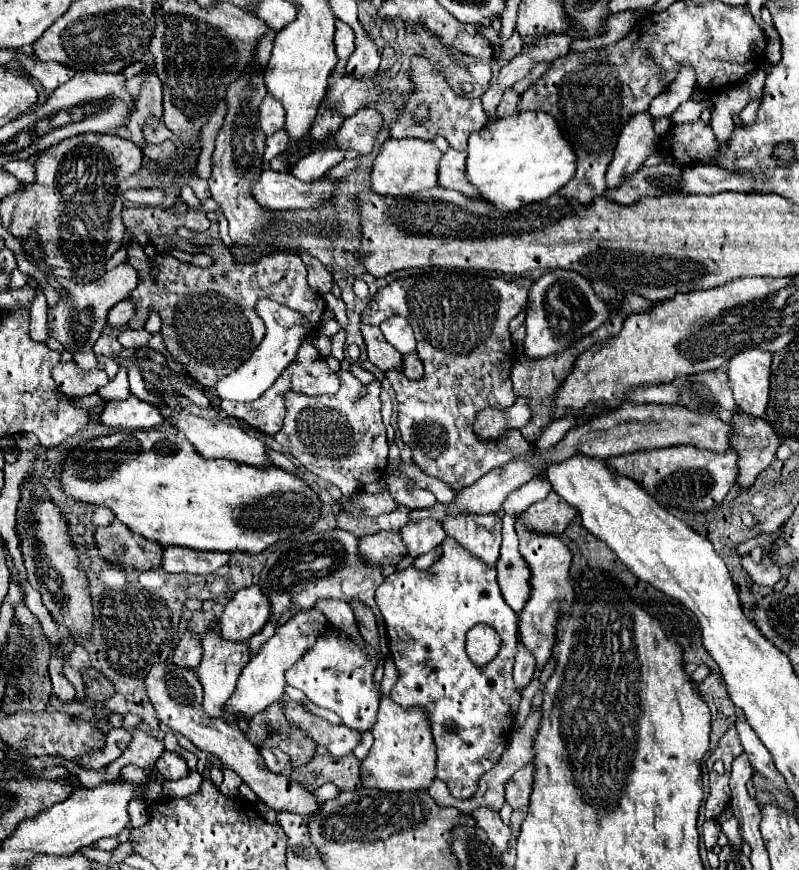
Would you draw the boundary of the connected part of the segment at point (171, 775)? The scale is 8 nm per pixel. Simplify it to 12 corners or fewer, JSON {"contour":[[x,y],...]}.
{"contour":[[164,752],[158,772],[166,780],[180,780],[190,774],[186,760]]}

